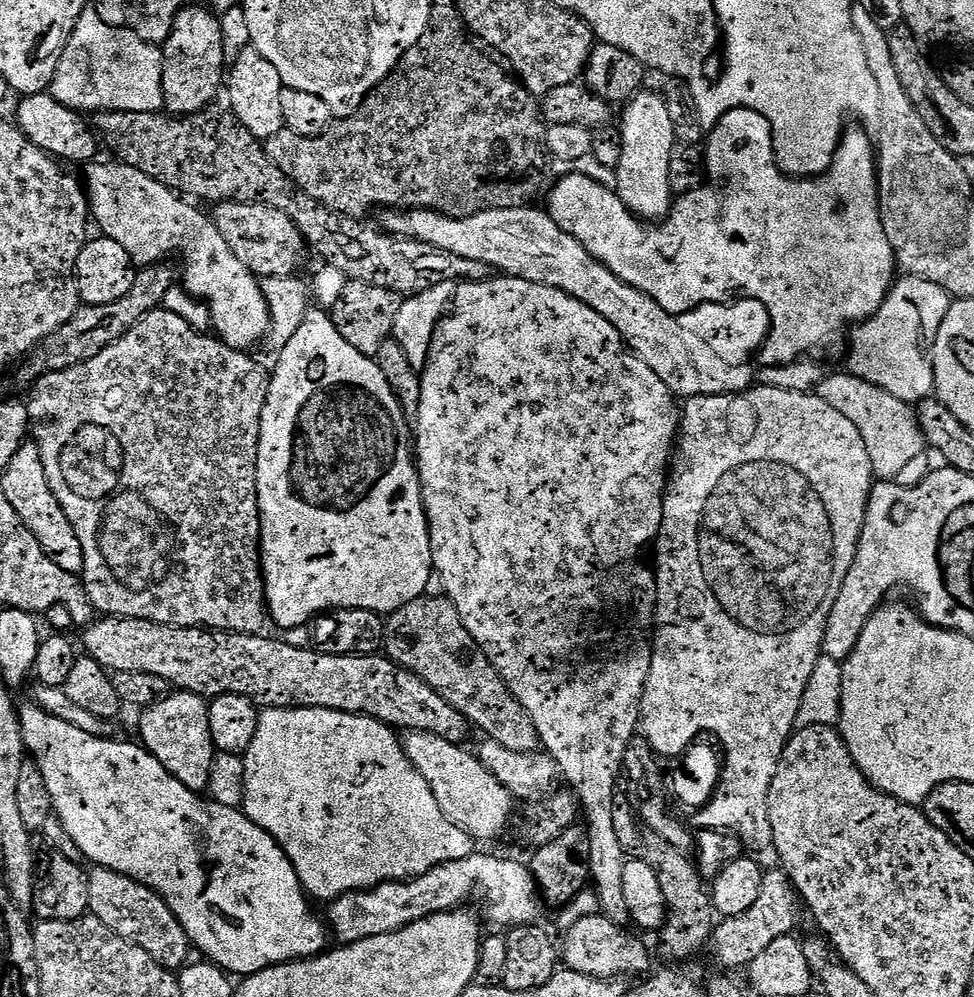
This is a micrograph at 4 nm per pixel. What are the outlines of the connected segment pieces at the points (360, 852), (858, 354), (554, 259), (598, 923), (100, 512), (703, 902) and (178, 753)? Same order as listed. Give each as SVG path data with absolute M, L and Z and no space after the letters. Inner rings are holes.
M266 708L260 712L260 721L254 738L244 757L244 802L242 811L245 816L262 830L266 830L282 846L284 855L290 858L300 879L300 885L309 897L331 902L347 892L358 892L365 888L377 888L389 880L412 880L415 876L426 874L434 866L461 860L473 855L474 841L470 834L458 830L438 806L438 798L430 790L426 778L418 774L408 755L404 752L401 737L388 725L372 716L351 716L349 712L335 712L321 708Z
M904 278L901 284L899 281L894 292L884 299L884 305L870 319L851 329L852 349L848 352L846 368L849 373L881 387L902 402L916 406L929 399L936 386L929 345L948 313L950 297L934 286L934 282L915 278ZM911 292L916 292L916 296L908 296Z
M521 206L518 208L491 208L466 218L439 216L425 208L411 210L384 210L379 213L379 227L393 236L403 236L405 240L417 240L420 244L430 244L438 250L458 254L458 258L470 258L474 262L486 262L497 273L517 276L542 286L550 286L578 298L590 310L598 310L614 330L622 337L629 351L635 353L654 374L665 382L675 397L688 399L696 396L731 395L745 391L750 385L746 372L737 372L759 353L769 332L769 312L762 302L744 297L722 304L700 304L680 315L670 315L662 306L637 288L624 284L602 262L598 262L570 234L566 234L548 215L543 207Z
M598 912L578 920L563 933L564 944L562 940L560 954L565 967L576 973L607 980L624 978L630 974L645 975L650 970L650 954L640 939L626 931L628 930Z
M157 310L146 314L146 318L142 318L136 323L121 340L106 346L106 350L102 350L102 354L98 354L78 366L67 368L64 372L46 374L41 380L31 385L29 392L32 393L26 397L30 436L42 454L42 462L46 466L46 478L50 482L50 488L54 490L54 498L60 496L58 502L62 506L66 518L70 518L70 526L74 526L74 534L78 534L78 542L82 542L82 558L84 559L82 583L84 589L88 592L92 607L97 613L125 620L149 620L155 624L165 624L175 628L206 628L217 632L237 632L238 634L255 636L265 631L264 620L266 624L264 574L260 566L260 507L258 506L258 494L256 493L256 467L258 466L258 442L260 441L260 427L262 426L262 410L266 406L270 376L266 368L264 372L263 366L258 361L251 360L251 355L248 352L239 352L237 348L231 348L229 344L225 344L223 340L215 335L203 336L202 333L195 332L178 313L164 311Z
M645 829L641 833L640 852L650 870L654 871L664 898L665 919L658 932L658 950L668 962L686 960L696 955L703 947L706 948L711 941L716 920L711 895L707 892L705 884L702 884L703 879L697 865L688 860L690 858L687 853L674 848L656 832Z
M176 690L139 713L139 743L148 749L150 755L158 758L161 766L175 780L182 782L182 786L197 794L207 789L212 763L217 754L210 738L208 706L209 701L205 697L193 692Z

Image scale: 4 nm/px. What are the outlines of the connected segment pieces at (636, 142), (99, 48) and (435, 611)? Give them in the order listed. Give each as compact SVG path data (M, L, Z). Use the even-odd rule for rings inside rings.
M641 90L623 105L620 116L620 164L614 170L614 191L636 216L645 222L667 217L673 203L670 154L678 142L676 124L668 104L656 92Z
M89 6L78 18L76 29L68 37L64 51L52 79L50 94L67 108L75 108L81 113L99 114L101 112L158 112L164 108L162 90L162 66L164 53L159 47L131 32L129 28L110 26L97 14L95 7Z
M425 594L391 613L384 626L383 651L388 659L422 678L426 686L446 698L454 710L467 718L469 725L476 727L477 724L487 739L520 752L535 752L541 747L540 735L530 714L512 697L447 596Z

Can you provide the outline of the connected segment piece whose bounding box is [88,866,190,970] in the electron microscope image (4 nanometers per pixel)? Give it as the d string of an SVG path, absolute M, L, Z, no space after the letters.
M93 867L88 872L88 912L124 940L144 948L150 958L154 958L154 962L162 967L179 970L189 963L190 941L178 918L158 893L150 891L137 880L131 880L109 868Z

